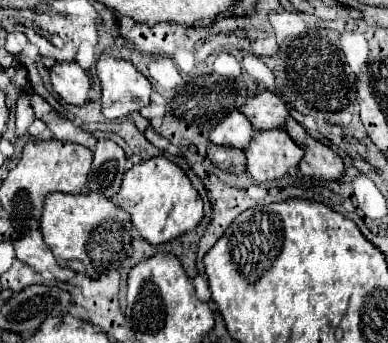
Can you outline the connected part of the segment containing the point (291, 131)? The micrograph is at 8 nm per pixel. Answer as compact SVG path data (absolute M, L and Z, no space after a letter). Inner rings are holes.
M292 117L286 123L286 133L304 149L304 157L300 163L302 175L324 179L324 181L334 181L338 183L344 175L344 161L340 159L338 153L334 153L330 147L324 143L312 139Z

